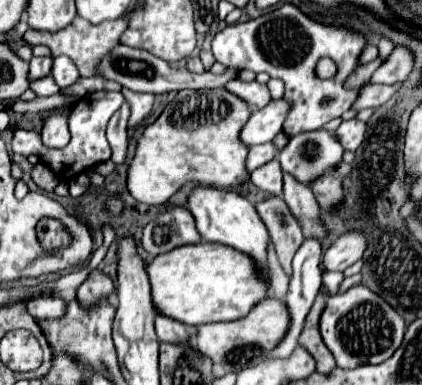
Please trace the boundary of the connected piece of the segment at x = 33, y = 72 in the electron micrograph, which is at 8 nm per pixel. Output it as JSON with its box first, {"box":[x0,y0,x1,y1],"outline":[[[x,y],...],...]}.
{"box":[29,57,51,81],"outline":[[[33,57],[31,59],[31,67],[29,67],[29,81],[41,79],[49,75],[49,65],[51,65],[51,57]]]}

